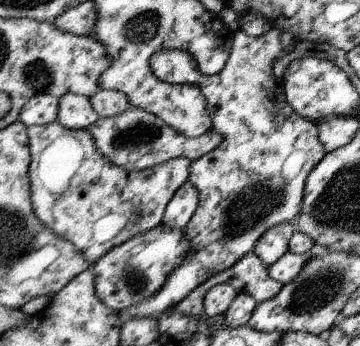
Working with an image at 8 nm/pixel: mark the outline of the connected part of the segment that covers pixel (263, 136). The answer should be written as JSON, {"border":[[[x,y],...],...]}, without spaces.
{"border":[[[272,28],[267,31],[266,34],[261,36],[251,36],[244,33],[242,30],[235,32],[234,47],[231,51],[230,59],[226,66],[224,66],[223,71],[220,74],[213,75],[208,79],[204,77],[204,74],[196,69],[196,63],[194,61],[176,61],[176,63],[182,63],[182,65],[176,65],[178,69],[174,69],[174,63],[170,65],[170,79],[178,79],[180,84],[182,84],[182,77],[188,77],[190,84],[196,84],[198,87],[202,88],[203,94],[207,99],[209,105],[209,112],[213,117],[213,127],[212,129],[218,130],[223,135],[223,143],[215,147],[212,151],[209,151],[206,155],[199,157],[198,159],[191,160],[191,173],[189,181],[195,184],[199,189],[200,203],[199,207],[195,211],[195,215],[192,217],[191,221],[187,223],[184,227],[185,238],[191,241],[189,246],[189,255],[186,257],[185,262],[178,270],[175,270],[171,277],[167,280],[167,283],[154,298],[149,299],[147,302],[142,302],[136,304],[135,306],[130,306],[126,310],[120,311],[124,319],[130,318],[159,318],[162,313],[173,309],[173,307],[181,302],[182,299],[186,298],[192,290],[196,289],[200,283],[211,278],[212,275],[218,273],[219,271],[225,270],[230,266],[233,266],[236,262],[240,261],[244,255],[248,252],[252,252],[255,249],[256,242],[259,241],[260,237],[270,230],[272,226],[282,222],[296,222],[299,213],[303,209],[303,198],[306,197],[306,181],[308,174],[316,167],[317,163],[328,153],[325,151],[325,145],[320,141],[320,131],[318,125],[311,120],[304,119],[299,113],[294,111],[294,108],[287,102],[286,98],[286,88],[283,86],[282,81],[276,79],[273,67],[276,60],[283,57],[284,51],[290,51],[293,49],[293,45],[296,43],[294,36],[286,30]]]}

